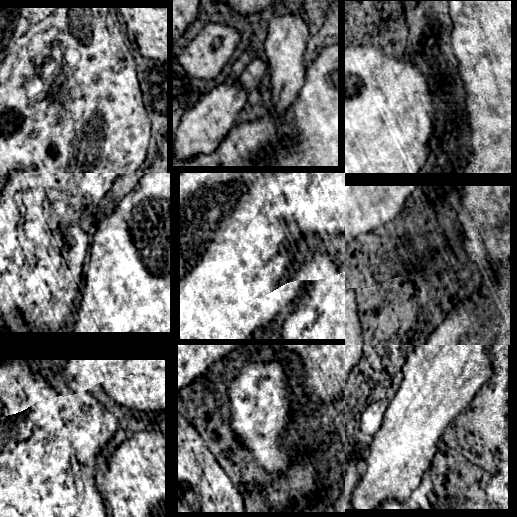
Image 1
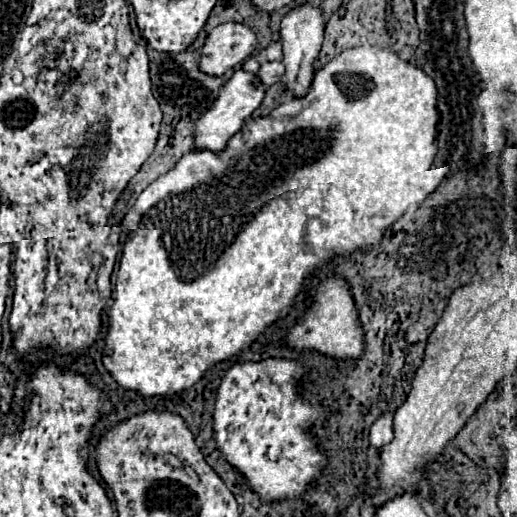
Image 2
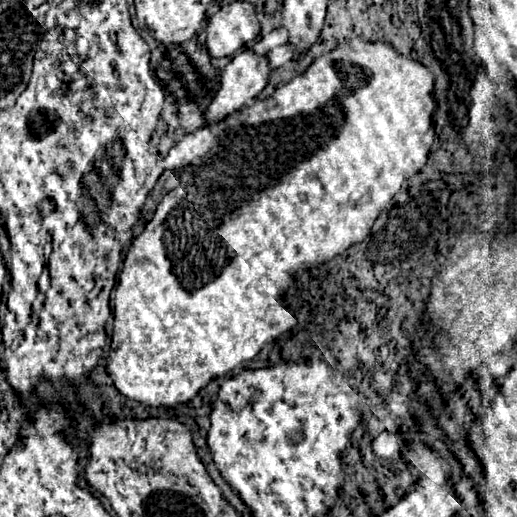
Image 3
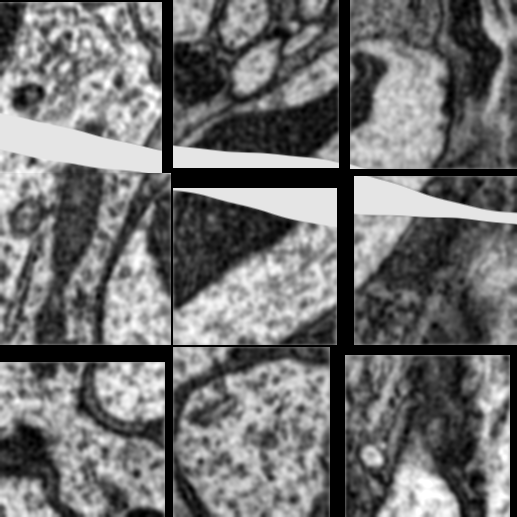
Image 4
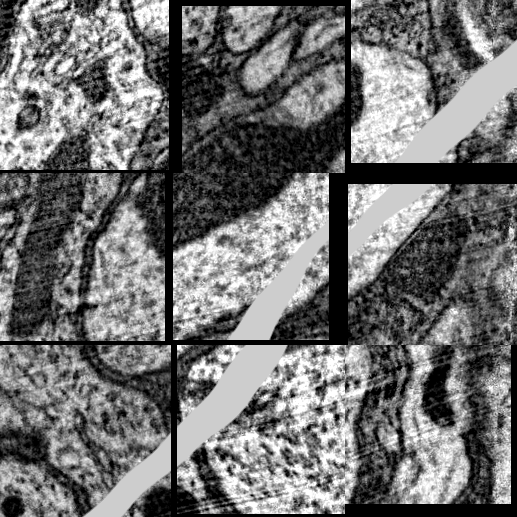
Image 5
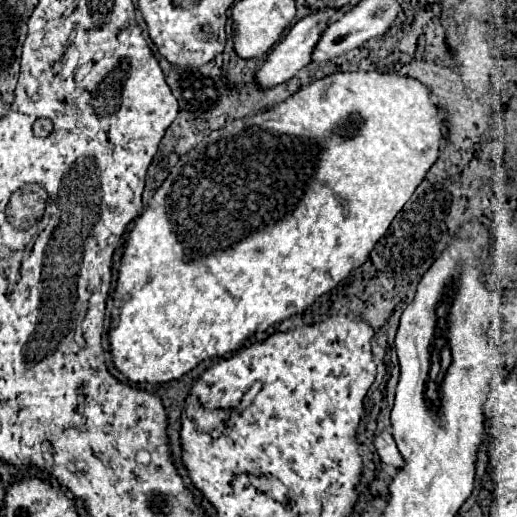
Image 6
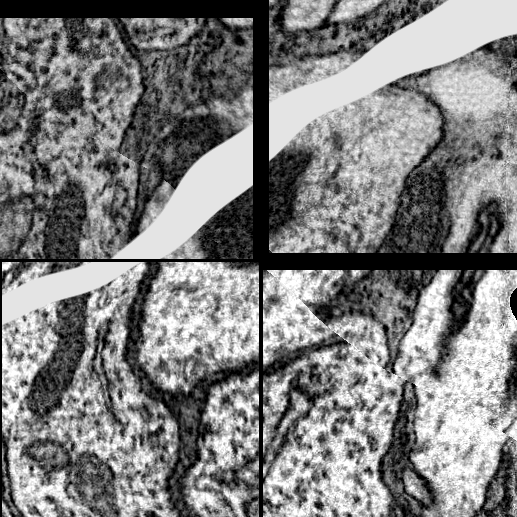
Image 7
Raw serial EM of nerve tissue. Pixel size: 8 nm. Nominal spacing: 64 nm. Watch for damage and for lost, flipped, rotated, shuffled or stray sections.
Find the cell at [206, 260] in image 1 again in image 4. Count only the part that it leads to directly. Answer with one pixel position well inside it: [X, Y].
[239, 256]

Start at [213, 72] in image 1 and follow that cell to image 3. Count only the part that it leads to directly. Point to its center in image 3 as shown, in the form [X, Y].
[234, 26]

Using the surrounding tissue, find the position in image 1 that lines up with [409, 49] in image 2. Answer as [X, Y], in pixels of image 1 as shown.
[399, 52]

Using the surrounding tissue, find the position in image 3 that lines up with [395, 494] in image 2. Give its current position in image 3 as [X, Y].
[396, 506]

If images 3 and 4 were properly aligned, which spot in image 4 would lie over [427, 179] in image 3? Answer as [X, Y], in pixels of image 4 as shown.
[448, 184]

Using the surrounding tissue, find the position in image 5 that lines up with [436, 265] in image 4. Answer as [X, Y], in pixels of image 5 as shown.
[441, 277]

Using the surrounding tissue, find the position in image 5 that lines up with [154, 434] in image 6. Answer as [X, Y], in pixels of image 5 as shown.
[143, 425]

